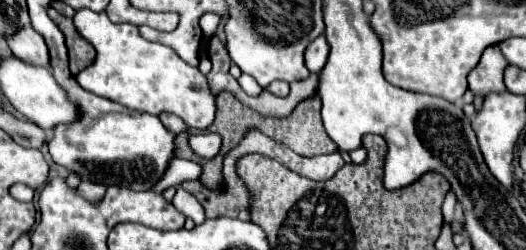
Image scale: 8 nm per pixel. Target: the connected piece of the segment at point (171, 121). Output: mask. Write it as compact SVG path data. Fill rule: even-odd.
M161 114L159 120L161 120L163 126L165 126L167 130L171 130L173 134L181 134L183 130L187 130L185 122L183 122L179 116L175 116L175 114Z

